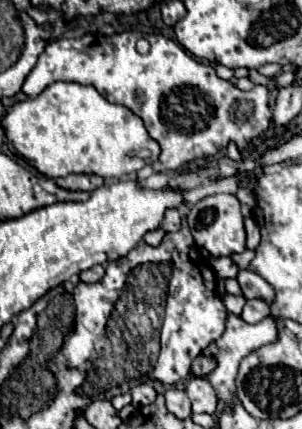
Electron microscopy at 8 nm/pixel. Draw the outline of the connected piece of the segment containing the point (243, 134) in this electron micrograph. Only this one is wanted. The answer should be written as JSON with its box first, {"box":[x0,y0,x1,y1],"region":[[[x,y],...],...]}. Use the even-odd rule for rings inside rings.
{"box":[22,31,270,172],"region":[[[124,31],[112,36],[102,34],[84,34],[80,38],[62,38],[50,42],[44,52],[40,54],[36,66],[28,74],[22,92],[26,92],[30,98],[38,96],[46,86],[64,80],[64,82],[78,82],[78,84],[90,84],[94,86],[108,102],[122,104],[128,110],[132,110],[136,116],[142,118],[146,124],[148,134],[160,144],[162,152],[158,160],[152,164],[156,172],[164,170],[178,170],[180,166],[188,164],[194,158],[216,154],[220,148],[226,148],[230,140],[238,144],[238,148],[244,148],[248,140],[262,134],[270,124],[270,108],[268,108],[268,88],[254,86],[250,92],[238,90],[232,82],[222,80],[216,76],[214,68],[210,64],[202,64],[194,60],[178,42],[164,38],[162,34],[147,34],[150,42],[150,52],[140,54],[136,50],[136,40],[144,34],[134,31]]]}

